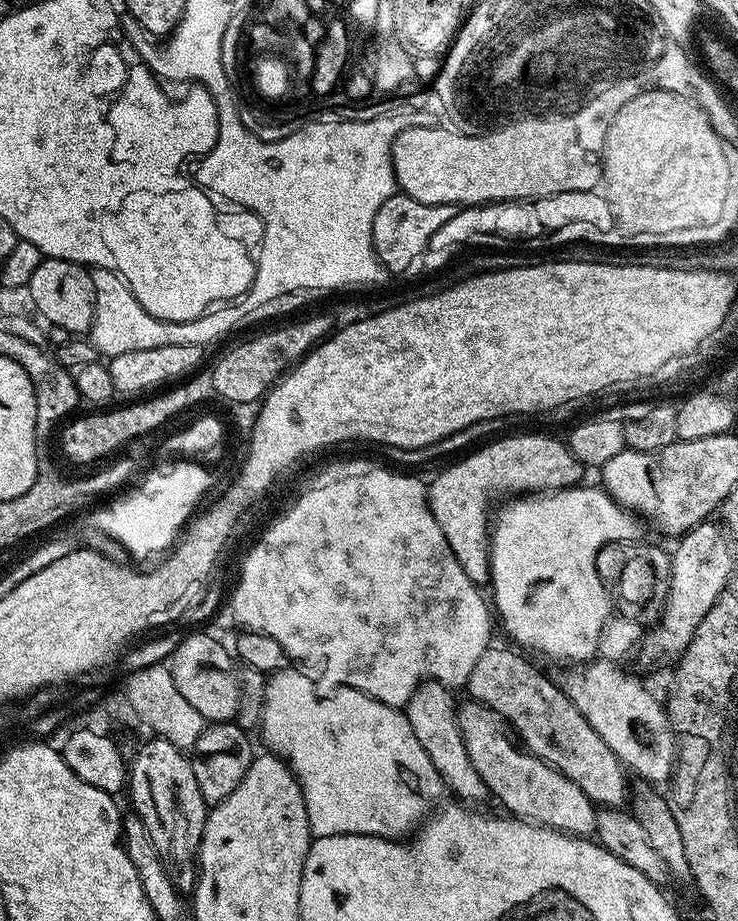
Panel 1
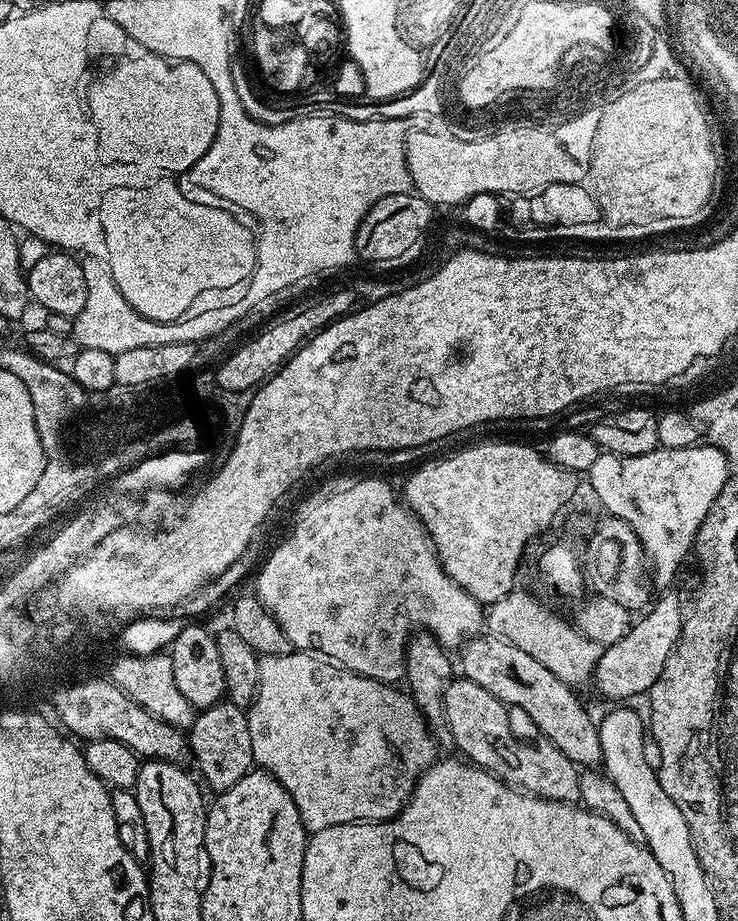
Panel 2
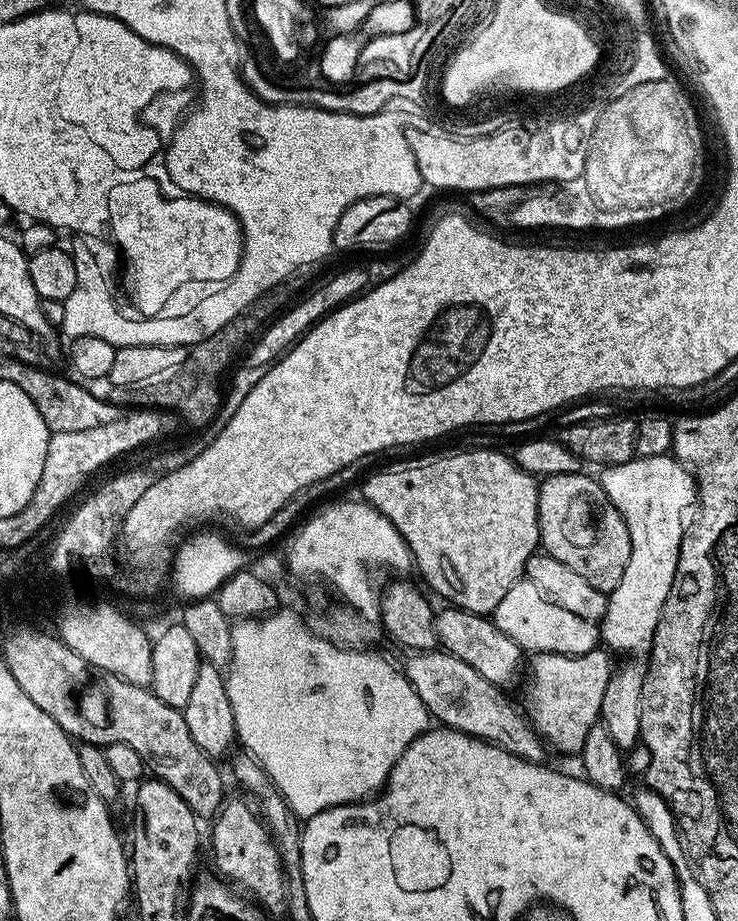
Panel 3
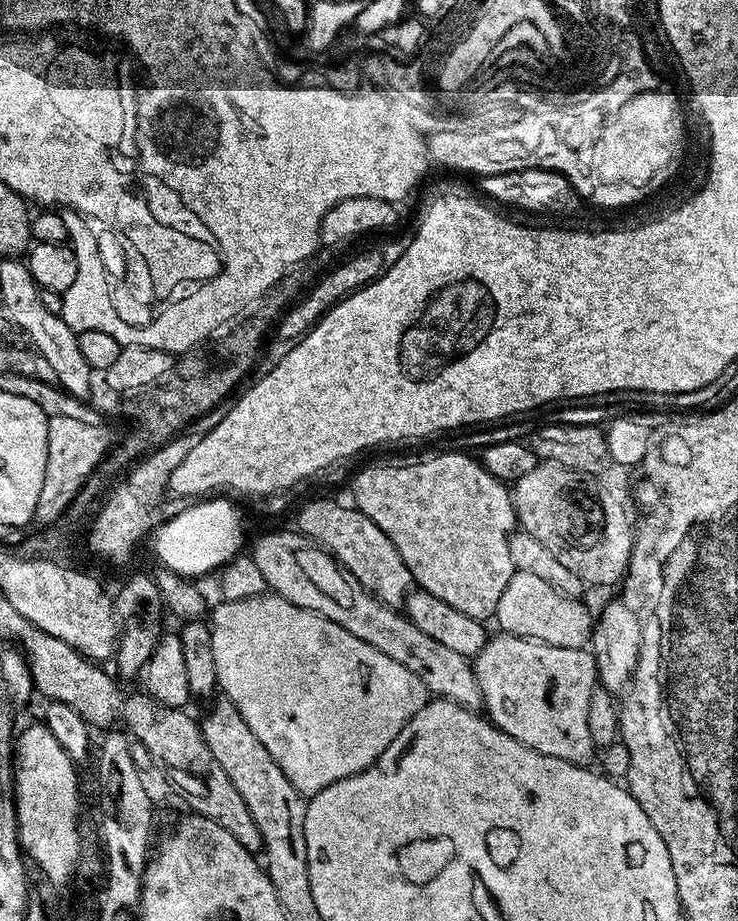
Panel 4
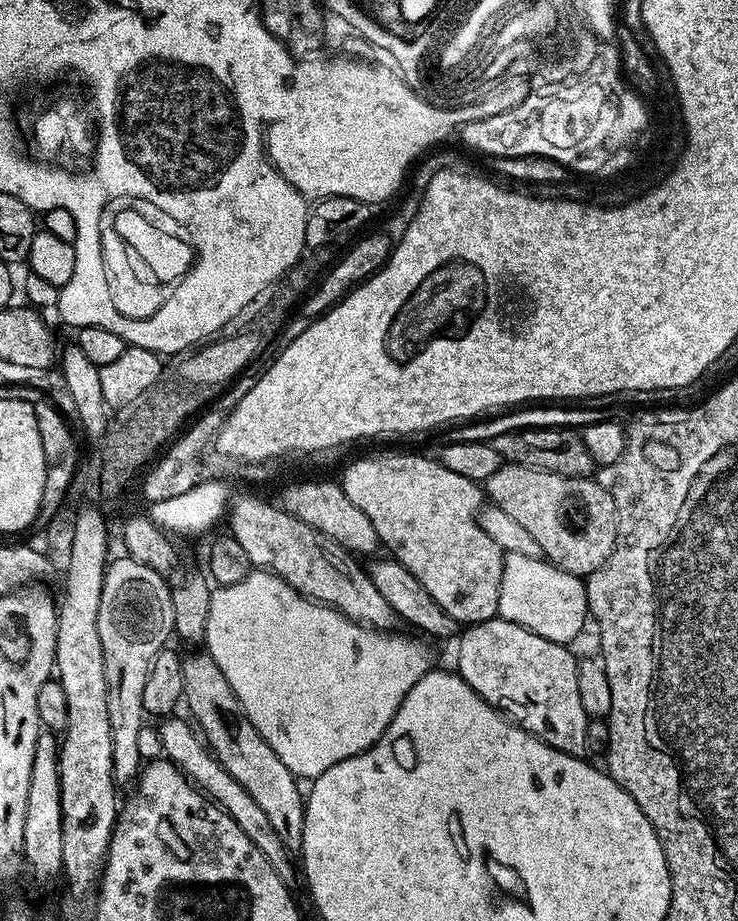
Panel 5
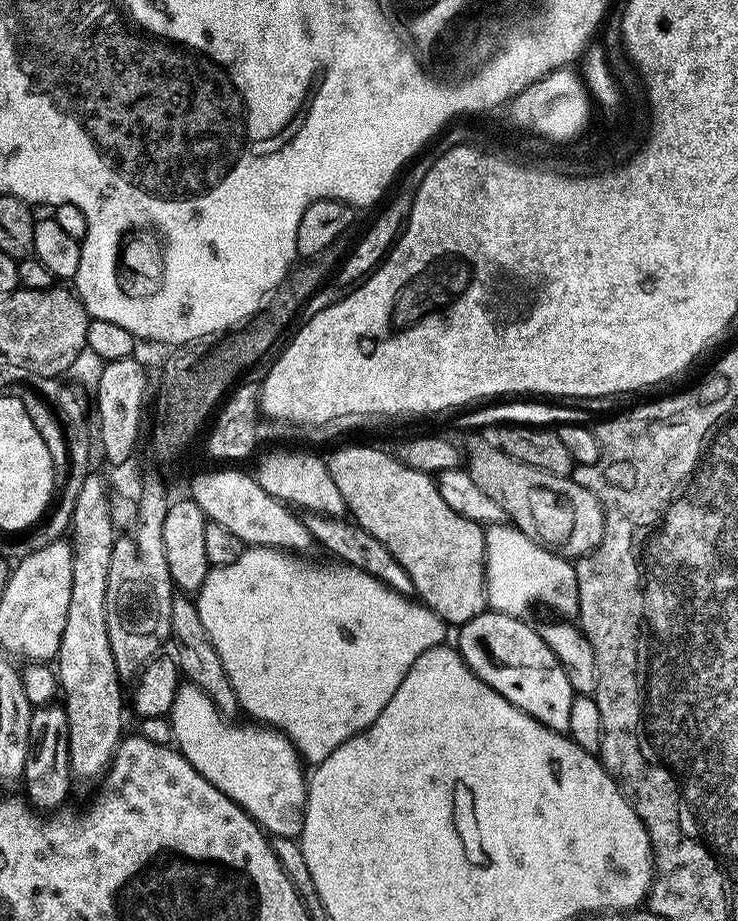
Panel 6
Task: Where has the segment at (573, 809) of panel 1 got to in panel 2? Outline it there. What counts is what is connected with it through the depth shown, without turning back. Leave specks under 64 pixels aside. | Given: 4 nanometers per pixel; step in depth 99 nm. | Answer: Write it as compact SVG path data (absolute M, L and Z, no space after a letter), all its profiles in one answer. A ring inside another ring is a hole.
M453 678L448 682L448 688L444 692L444 723L452 732L452 744L460 747L465 757L477 767L485 768L492 772L506 784L511 784L514 788L519 788L525 794L541 796L547 800L563 800L565 802L576 802L580 800L580 773L581 769L558 746L554 746L550 740L537 739L537 744L523 744L516 737L516 732L512 729L508 705L503 704L490 690L482 690L478 682L470 682L463 678Z

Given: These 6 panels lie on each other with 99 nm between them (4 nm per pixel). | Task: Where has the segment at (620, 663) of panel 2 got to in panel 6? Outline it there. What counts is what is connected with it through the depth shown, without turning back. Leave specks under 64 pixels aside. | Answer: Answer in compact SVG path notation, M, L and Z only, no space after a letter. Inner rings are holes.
M486 610L478 614L478 618L459 625L460 637L454 644L466 666L470 666L486 686L498 690L506 702L518 706L518 710L530 714L530 718L542 722L542 726L567 733L574 699L570 678L566 678L562 662L558 662L554 650L546 646L543 635L535 632L528 622L519 616Z

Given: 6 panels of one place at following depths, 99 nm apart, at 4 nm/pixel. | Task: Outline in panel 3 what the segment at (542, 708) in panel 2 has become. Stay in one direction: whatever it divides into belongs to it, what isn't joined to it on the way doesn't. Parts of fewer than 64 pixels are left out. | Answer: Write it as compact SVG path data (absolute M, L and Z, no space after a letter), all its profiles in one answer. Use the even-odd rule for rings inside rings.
M444 606L436 612L436 639L442 645L443 651L452 656L462 658L466 666L474 666L486 682L497 686L505 686L516 676L516 671L521 671L522 650L488 616L479 616L455 606Z

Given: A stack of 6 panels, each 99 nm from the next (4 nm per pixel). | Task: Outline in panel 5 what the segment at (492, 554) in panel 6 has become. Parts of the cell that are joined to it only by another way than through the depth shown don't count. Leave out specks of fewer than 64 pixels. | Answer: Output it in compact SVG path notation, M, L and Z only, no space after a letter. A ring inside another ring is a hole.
M509 552L504 558L498 616L499 619L528 628L550 642L571 645L571 640L590 620L587 583L547 559Z

